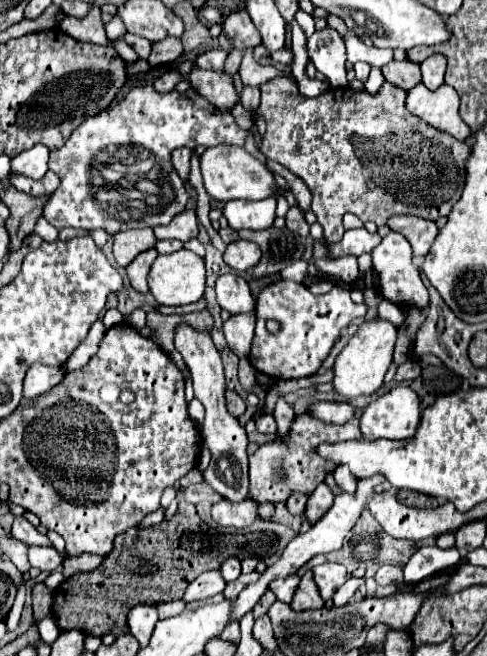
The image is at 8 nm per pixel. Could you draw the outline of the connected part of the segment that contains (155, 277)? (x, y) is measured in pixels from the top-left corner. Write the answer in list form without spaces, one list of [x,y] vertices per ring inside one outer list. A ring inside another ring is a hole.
[[[180,249],[170,255],[158,255],[148,275],[148,287],[154,299],[160,305],[170,305],[170,307],[196,303],[204,295],[204,281],[206,281],[204,259],[188,249]]]

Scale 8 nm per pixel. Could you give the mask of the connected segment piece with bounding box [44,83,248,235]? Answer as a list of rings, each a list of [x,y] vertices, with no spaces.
[[[152,83],[132,87],[124,99],[102,109],[98,115],[88,117],[78,129],[72,131],[64,147],[50,153],[48,167],[60,177],[60,187],[52,193],[50,201],[44,205],[44,219],[54,225],[58,231],[64,227],[82,227],[82,229],[106,229],[110,235],[126,229],[142,229],[166,225],[172,221],[172,215],[180,213],[186,207],[188,195],[182,185],[182,179],[170,163],[170,153],[176,147],[216,147],[220,143],[244,145],[246,131],[240,129],[234,117],[228,111],[216,109],[202,95],[194,99],[190,93],[158,93]]]

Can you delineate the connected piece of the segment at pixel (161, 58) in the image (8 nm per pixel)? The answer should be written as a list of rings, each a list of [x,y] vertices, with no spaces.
[[[164,39],[160,43],[152,43],[152,53],[148,57],[150,65],[172,63],[182,55],[182,41],[180,39]]]

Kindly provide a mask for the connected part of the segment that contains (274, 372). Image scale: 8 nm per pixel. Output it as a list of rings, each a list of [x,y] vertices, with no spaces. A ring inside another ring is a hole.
[[[278,281],[266,285],[256,299],[256,331],[252,341],[252,351],[248,355],[256,371],[266,373],[274,379],[302,379],[314,375],[322,361],[328,357],[332,345],[340,337],[340,331],[350,325],[354,317],[364,317],[368,313],[366,303],[354,303],[346,287],[334,285],[326,295],[310,293],[302,283]],[[276,319],[282,323],[278,335],[268,333],[266,321]]]

